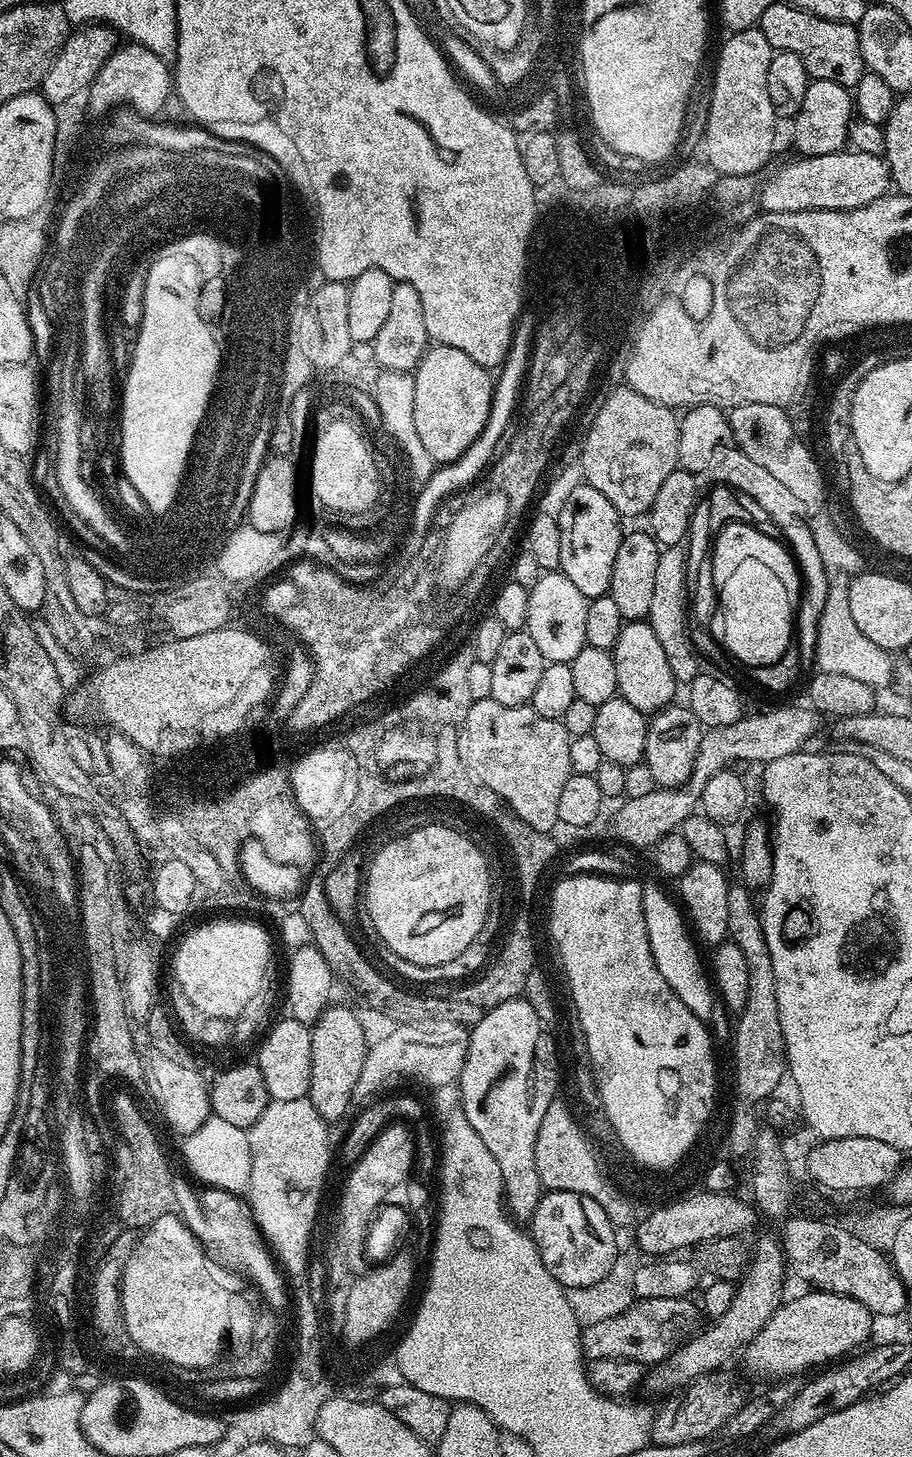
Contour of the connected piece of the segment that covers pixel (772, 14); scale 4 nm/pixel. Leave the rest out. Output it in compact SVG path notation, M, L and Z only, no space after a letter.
M779 2L766 8L758 23L760 32L766 34L766 42L770 42L775 51L798 54L812 80L829 80L838 82L849 90L855 89L856 83L866 71L859 50L857 25L827 20L792 4Z

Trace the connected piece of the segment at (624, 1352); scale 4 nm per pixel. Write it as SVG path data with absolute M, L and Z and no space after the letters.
M637 1299L636 1304L629 1306L625 1312L617 1314L611 1314L603 1318L596 1318L593 1324L585 1323L583 1325L580 1334L580 1347L583 1355L587 1357L589 1361L597 1360L597 1362L603 1362L606 1359L624 1359L633 1360L636 1363L640 1363L643 1366L659 1365L661 1362L667 1361L668 1355L666 1354L666 1344L668 1340L660 1340L660 1338L668 1338L668 1336L662 1336L662 1334L668 1334L668 1328L672 1322L672 1316L650 1316L652 1310L658 1310L660 1314L664 1312L678 1312L674 1310L672 1306L662 1306L658 1308L660 1304L654 1304L650 1306L649 1300Z

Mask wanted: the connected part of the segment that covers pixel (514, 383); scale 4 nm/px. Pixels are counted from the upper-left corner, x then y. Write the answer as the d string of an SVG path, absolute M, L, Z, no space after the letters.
M521 315L513 327L511 346L504 357L504 362L501 364L497 376L495 377L492 389L491 410L488 415L486 426L480 432L478 438L469 446L457 459L449 464L449 471L454 472L470 472L471 476L479 479L487 468L493 463L500 443L503 438L508 438L514 434L516 429L515 421L510 421L516 410L516 400L520 398L522 385L528 371L528 361L530 360L531 345L533 339L533 331L535 329L535 317Z

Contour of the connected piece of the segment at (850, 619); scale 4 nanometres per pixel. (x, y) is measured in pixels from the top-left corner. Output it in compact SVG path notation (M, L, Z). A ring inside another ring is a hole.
M843 585L830 587L826 594L826 606L822 608L816 639L816 664L821 660L824 660L824 665L819 667L821 672L832 668L830 674L850 674L850 678L869 682L888 682L892 679L893 657L882 646L874 646L874 642L870 642L870 638L866 638L866 634L858 630L854 613L848 610L848 599L847 595L843 594Z

